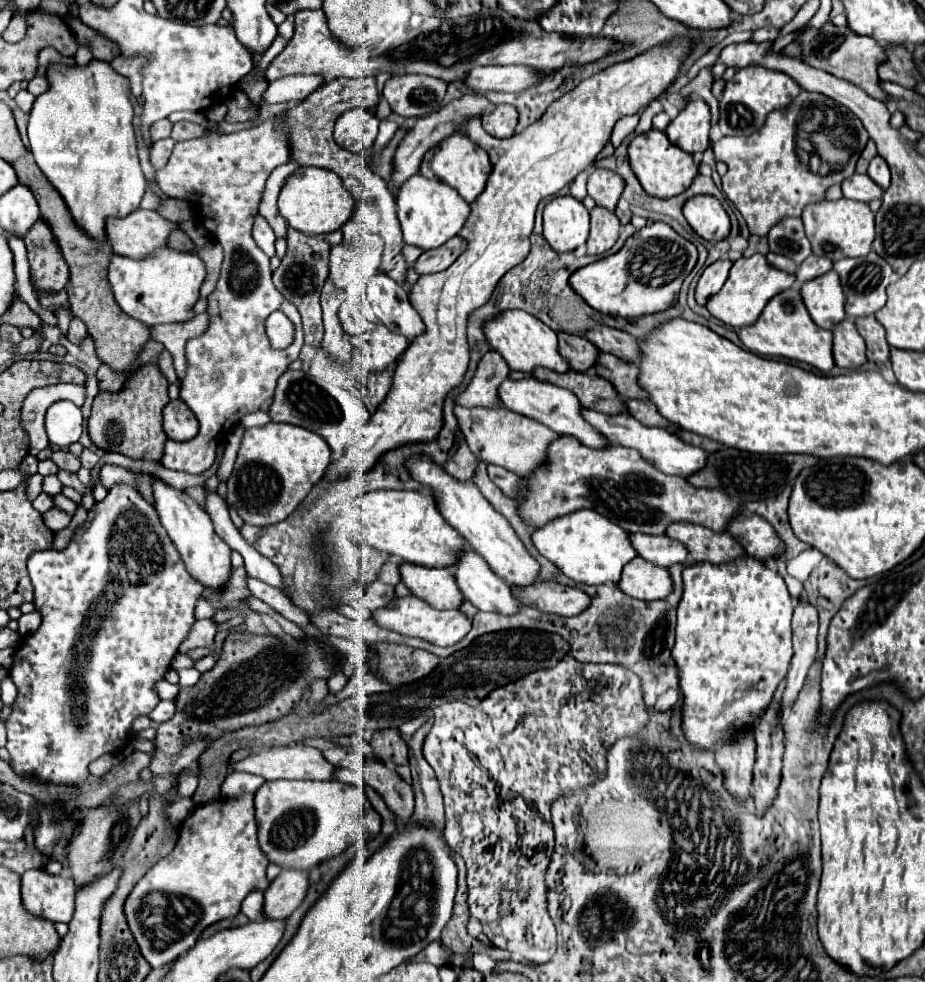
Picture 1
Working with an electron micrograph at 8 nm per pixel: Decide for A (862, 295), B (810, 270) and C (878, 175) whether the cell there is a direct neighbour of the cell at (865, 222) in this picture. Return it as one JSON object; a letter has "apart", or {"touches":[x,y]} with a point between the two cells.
{"A":{"touches":[852,257]},"B":{"touches":[823,257]},"C":"apart"}

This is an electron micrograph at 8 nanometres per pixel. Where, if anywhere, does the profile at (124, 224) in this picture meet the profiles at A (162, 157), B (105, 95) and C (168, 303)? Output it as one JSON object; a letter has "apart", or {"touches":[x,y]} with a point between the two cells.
{"A":"apart","B":{"touches":[116,217]},"C":{"touches":[139,257]}}

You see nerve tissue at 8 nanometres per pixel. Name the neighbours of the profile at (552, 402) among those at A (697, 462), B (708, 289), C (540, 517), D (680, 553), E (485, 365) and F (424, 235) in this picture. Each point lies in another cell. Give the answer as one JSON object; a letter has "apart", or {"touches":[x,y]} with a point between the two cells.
{"A":{"touches":[593,427]},"B":"apart","C":{"touches":[583,443]},"D":"apart","E":{"touches":[497,391]},"F":"apart"}

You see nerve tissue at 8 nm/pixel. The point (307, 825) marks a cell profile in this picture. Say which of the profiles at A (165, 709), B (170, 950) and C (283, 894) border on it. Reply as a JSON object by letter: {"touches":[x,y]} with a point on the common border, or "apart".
{"A":"apart","B":{"touches":[256,830]},"C":{"touches":[294,869]}}

